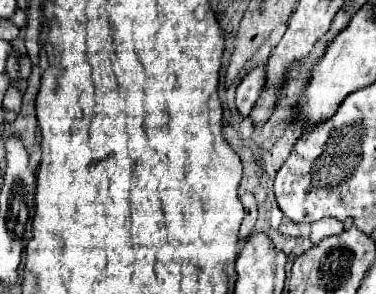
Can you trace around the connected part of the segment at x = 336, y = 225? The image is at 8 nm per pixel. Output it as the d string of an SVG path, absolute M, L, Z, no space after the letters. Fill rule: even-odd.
M323 218L315 224L311 224L309 230L309 238L313 240L313 244L319 244L323 238L327 236L339 236L343 232L343 222L335 220L335 218Z

